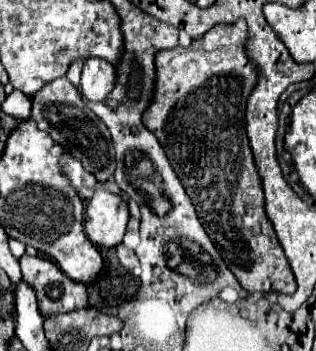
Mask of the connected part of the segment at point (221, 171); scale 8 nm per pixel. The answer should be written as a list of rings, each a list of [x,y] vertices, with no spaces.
[[[239,19],[231,25],[215,25],[203,37],[195,39],[189,49],[175,47],[169,51],[159,51],[155,55],[155,91],[151,105],[143,111],[143,125],[159,139],[169,157],[169,163],[173,165],[179,181],[183,183],[187,195],[195,205],[203,229],[215,243],[217,251],[221,253],[223,261],[233,271],[241,287],[251,293],[273,291],[275,269],[275,291],[293,293],[297,287],[295,275],[277,241],[275,229],[265,215],[261,179],[243,127],[247,97],[251,95],[259,79],[257,65],[249,61],[245,51],[245,43],[249,39],[247,33],[249,31],[245,19]]]

